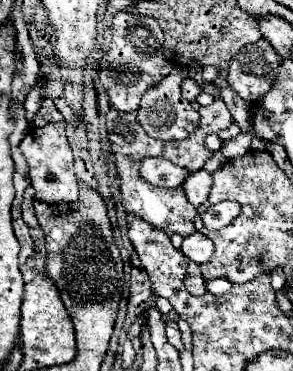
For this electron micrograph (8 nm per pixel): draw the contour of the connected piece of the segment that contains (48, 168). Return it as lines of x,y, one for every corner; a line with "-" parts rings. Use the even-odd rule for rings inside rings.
64,121
48,123
40,129
30,129
20,143
20,149
28,161
30,183
36,191
36,199
46,203
72,203
78,199
78,179
72,169
72,149
64,133

